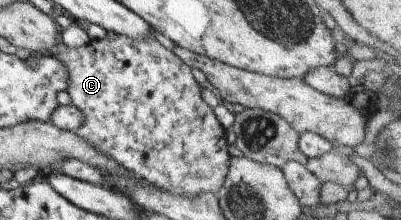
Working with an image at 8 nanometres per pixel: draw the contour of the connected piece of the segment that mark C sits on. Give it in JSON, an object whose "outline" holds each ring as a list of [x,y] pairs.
{"outline":[[[122,34],[109,35],[100,38],[99,40],[89,40],[88,44],[80,46],[80,48],[68,48],[68,46],[60,44],[59,48],[52,54],[60,62],[64,64],[66,72],[68,72],[68,84],[66,84],[66,92],[70,96],[71,105],[78,108],[84,116],[84,122],[82,126],[76,130],[76,136],[80,140],[86,142],[86,144],[92,147],[92,150],[96,148],[100,154],[112,158],[116,164],[120,164],[122,168],[130,171],[132,174],[140,176],[146,182],[150,182],[152,186],[160,188],[160,190],[166,190],[170,194],[182,194],[186,198],[194,198],[202,192],[210,192],[210,194],[216,195],[220,184],[224,182],[224,176],[226,175],[229,159],[231,158],[227,152],[227,144],[224,135],[224,129],[214,118],[212,109],[205,105],[200,97],[200,86],[194,80],[190,73],[190,68],[176,56],[172,51],[167,50],[160,45],[153,38],[146,38],[146,40],[132,40],[128,36],[122,36]]]}

